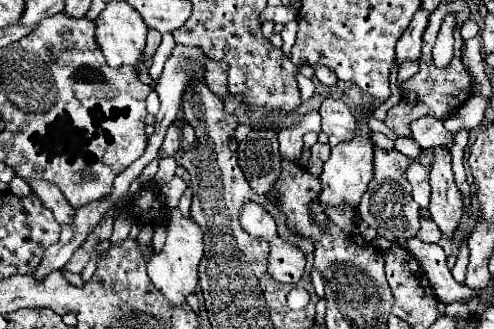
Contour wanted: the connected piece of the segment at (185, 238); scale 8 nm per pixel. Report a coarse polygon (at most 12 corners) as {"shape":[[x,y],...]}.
{"shape":[[168,209],[148,277],[172,305],[196,293],[202,229]]}

